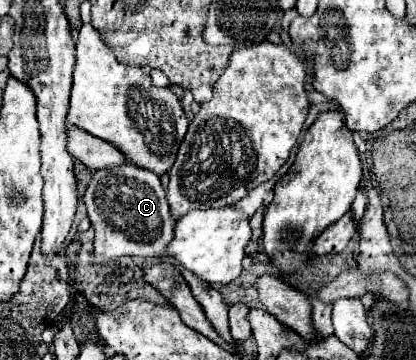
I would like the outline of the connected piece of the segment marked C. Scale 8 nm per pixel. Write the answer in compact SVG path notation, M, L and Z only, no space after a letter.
M131 163L95 171L89 189L83 195L87 205L87 217L95 229L95 259L97 263L107 263L115 257L135 255L135 257L159 257L167 263L179 267L171 257L167 257L167 243L173 237L175 219L171 217L165 189L153 171L135 167Z

